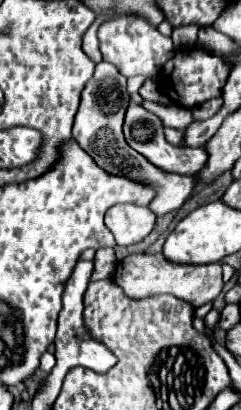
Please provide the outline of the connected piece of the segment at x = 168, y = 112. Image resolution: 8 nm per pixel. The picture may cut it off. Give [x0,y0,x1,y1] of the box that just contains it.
[142,102,192,128]

